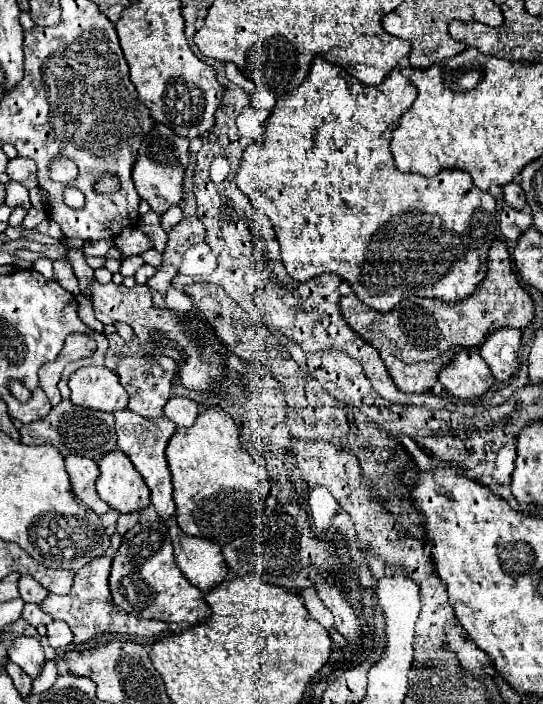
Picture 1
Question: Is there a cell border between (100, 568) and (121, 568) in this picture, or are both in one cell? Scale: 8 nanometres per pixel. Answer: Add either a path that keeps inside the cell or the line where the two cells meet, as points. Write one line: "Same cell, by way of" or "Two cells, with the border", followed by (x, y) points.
Two cells, with the border (112, 554), (112, 565), (108, 578), (112, 602), (119, 609), (132, 614), (132, 616), (168, 623)

